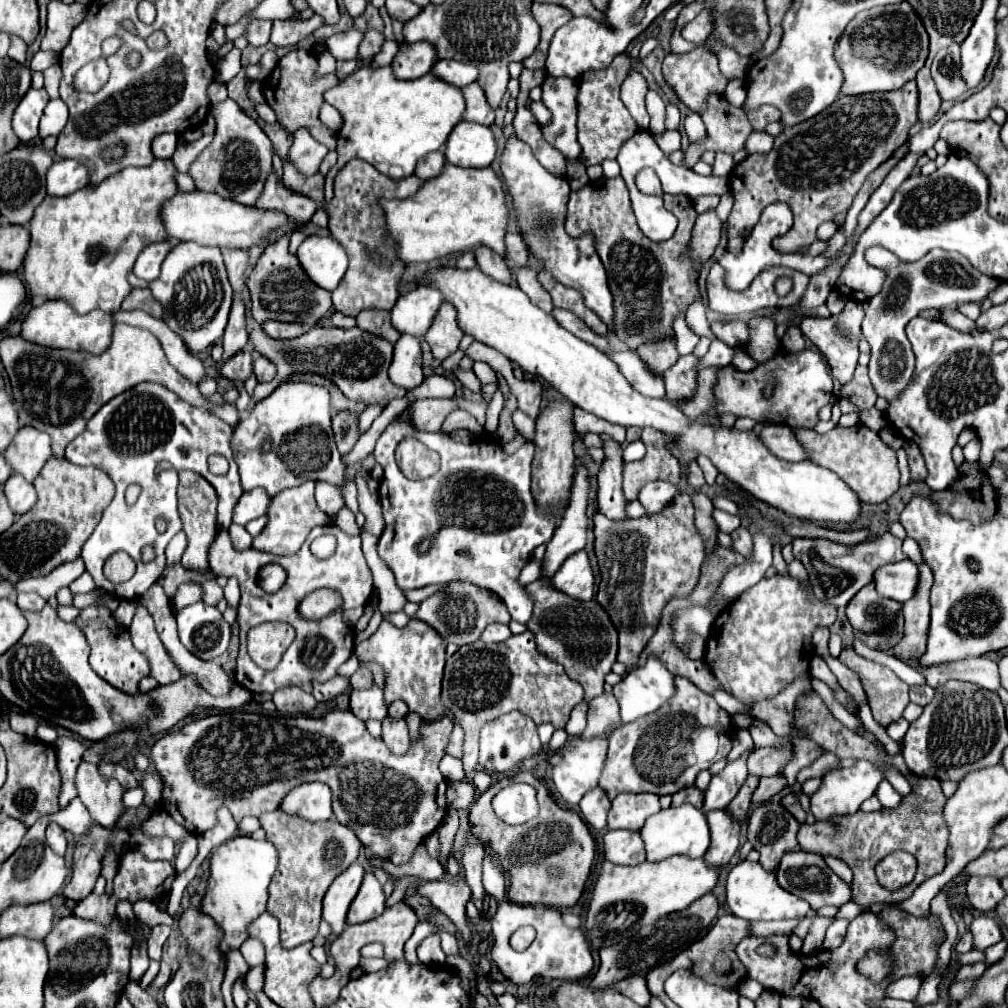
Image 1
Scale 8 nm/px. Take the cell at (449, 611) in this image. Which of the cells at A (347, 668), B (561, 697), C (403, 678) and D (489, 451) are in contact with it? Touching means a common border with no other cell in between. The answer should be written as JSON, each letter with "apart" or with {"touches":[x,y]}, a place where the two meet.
{"A":"apart","B":{"touches":[469,643]},"C":{"touches":[432,627]},"D":{"touches":[486,590]}}

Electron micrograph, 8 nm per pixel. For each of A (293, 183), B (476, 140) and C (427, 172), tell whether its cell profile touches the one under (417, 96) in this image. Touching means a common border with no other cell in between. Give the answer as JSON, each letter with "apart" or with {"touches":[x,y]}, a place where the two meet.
{"A":{"touches":[324,189]},"B":{"touches":[449,134]},"C":{"touches":[423,156]}}

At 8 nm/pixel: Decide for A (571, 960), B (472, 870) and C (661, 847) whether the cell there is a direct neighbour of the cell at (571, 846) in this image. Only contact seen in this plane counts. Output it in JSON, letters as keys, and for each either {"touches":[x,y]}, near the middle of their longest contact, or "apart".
{"A":{"touches":[535,904]},"B":{"touches":[481,843]},"C":"apart"}

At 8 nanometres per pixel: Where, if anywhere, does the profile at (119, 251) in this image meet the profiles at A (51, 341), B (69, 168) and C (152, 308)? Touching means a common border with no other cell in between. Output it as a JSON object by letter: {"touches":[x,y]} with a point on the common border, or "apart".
{"A":{"touches":[75,310]},"B":{"touches":[67,195]},"C":{"touches":[125,297]}}

